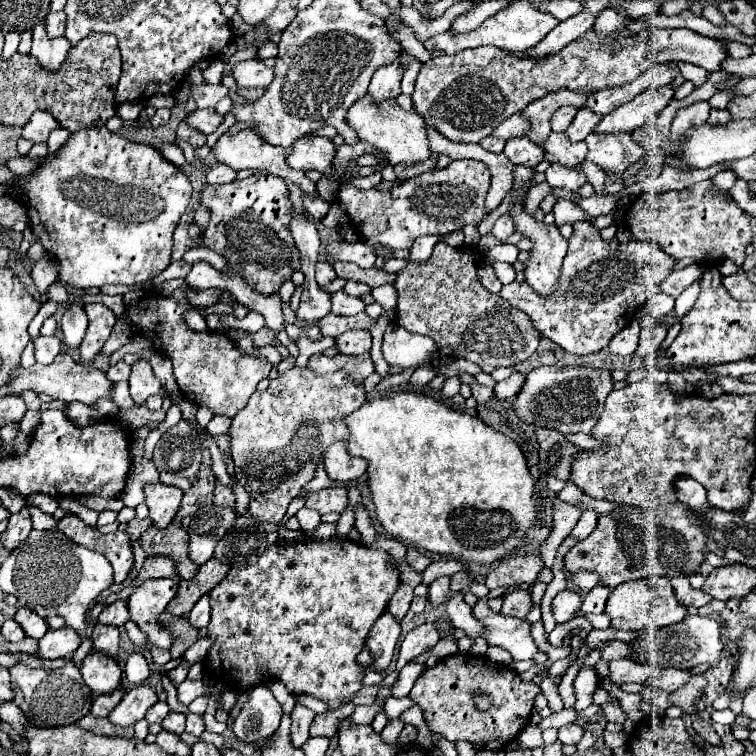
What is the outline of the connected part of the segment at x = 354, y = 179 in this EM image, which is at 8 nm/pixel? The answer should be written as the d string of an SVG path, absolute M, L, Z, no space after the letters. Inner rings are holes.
M362 140L352 146L342 144L336 148L330 180L326 180L326 176L318 180L318 194L324 202L330 204L338 196L342 184L374 188L382 180L380 172L384 166L388 166L388 160L384 160L384 156L380 156L372 144Z

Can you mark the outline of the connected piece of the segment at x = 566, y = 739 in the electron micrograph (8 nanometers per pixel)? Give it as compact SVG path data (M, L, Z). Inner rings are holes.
M568 724L568 726L562 726L562 728L558 730L558 740L560 740L562 744L578 744L580 738L582 738L582 734L584 734L582 726L578 726L578 724Z

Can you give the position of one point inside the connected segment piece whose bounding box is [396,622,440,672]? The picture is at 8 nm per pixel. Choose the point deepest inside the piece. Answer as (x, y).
(421, 639)

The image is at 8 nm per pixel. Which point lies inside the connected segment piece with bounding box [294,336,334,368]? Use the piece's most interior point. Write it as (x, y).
(306, 348)

